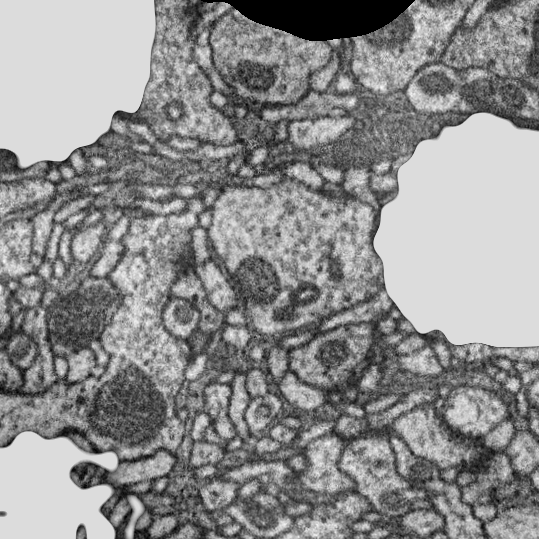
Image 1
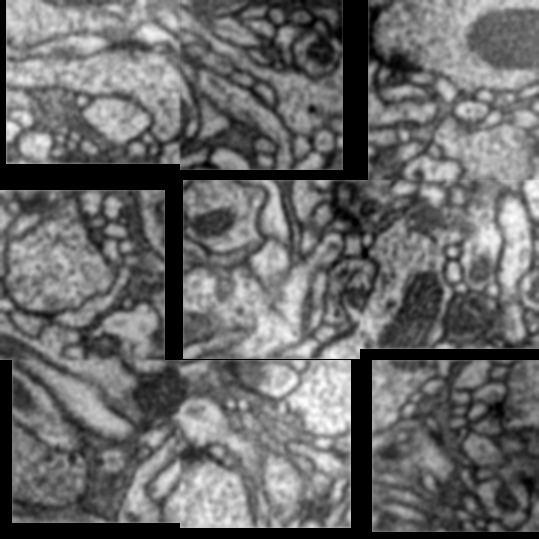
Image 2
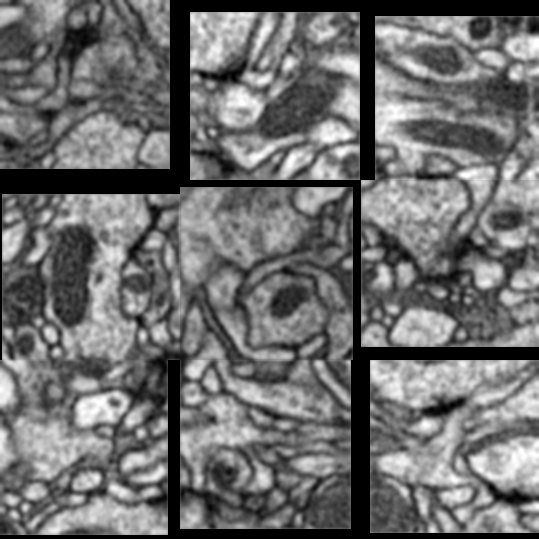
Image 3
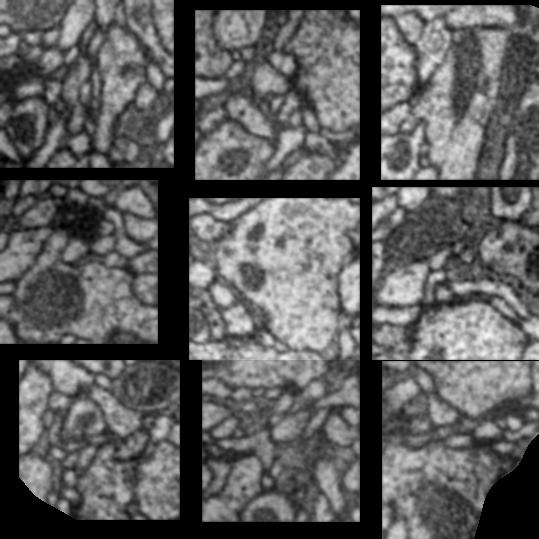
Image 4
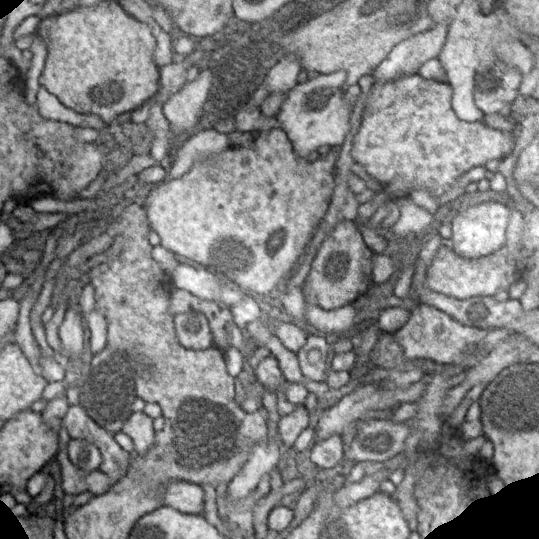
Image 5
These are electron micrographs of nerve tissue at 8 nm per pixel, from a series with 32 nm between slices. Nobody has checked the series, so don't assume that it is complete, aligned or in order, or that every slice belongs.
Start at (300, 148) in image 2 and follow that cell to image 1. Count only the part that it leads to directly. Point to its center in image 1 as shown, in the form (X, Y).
(266, 446)

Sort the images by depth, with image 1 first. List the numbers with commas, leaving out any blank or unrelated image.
1, 5, 4, 3, 2

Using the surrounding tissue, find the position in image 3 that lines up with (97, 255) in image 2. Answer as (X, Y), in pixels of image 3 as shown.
(382, 224)

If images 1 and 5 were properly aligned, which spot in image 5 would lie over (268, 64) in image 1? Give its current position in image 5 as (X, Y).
(110, 75)

